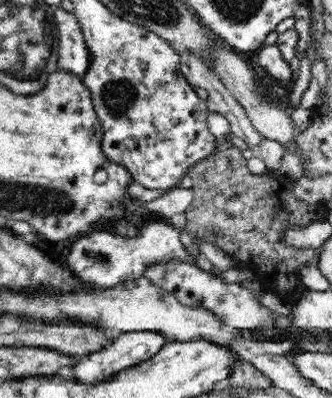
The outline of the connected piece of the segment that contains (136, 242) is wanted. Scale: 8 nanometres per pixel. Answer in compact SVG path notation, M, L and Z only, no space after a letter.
M162 219L147 222L136 228L134 235L120 236L108 230L97 230L89 237L79 237L73 241L65 262L75 271L75 277L89 286L101 288L115 287L119 283L131 281L145 275L145 270L157 263L181 260L196 265L196 261L179 240L179 232L171 223Z

